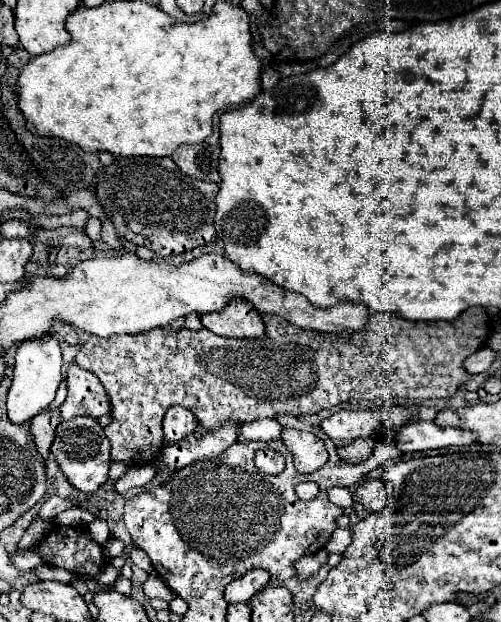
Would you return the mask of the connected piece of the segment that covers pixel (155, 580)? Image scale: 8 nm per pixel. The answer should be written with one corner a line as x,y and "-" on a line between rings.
150,573
150,577
144,581
144,593
148,599
162,599
166,603
170,603
176,595
172,593
172,589
156,575
156,573

